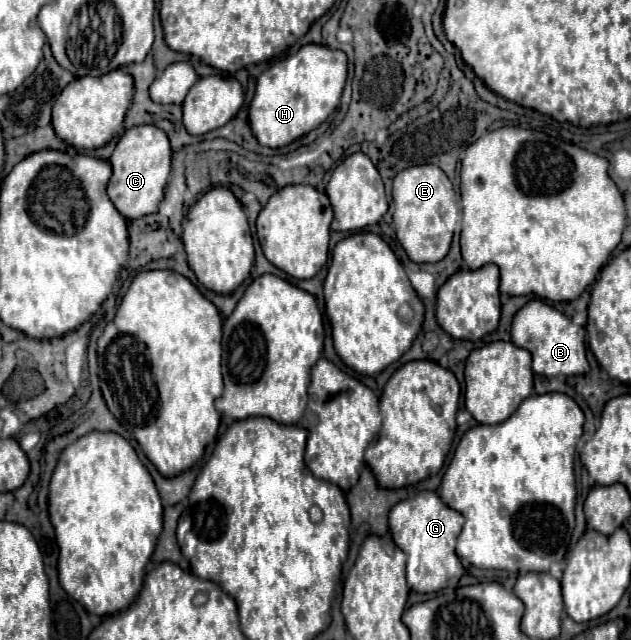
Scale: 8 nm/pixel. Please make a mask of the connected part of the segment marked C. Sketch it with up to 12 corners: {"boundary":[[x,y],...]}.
{"boundary":[[125,131],[107,195],[125,219],[157,213],[171,171],[167,135]]}

